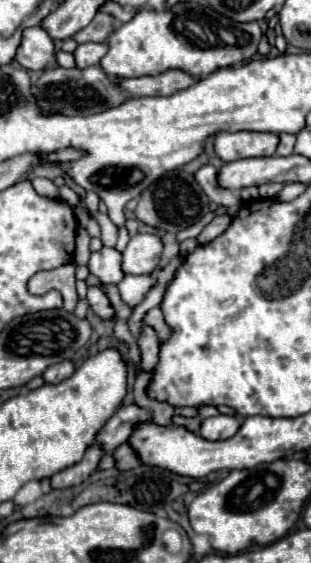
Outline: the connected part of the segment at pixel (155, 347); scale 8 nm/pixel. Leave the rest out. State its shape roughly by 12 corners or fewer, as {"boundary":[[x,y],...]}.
{"boundary":[[143,328],[139,346],[141,368],[151,372],[159,362],[159,340],[155,328]]}

